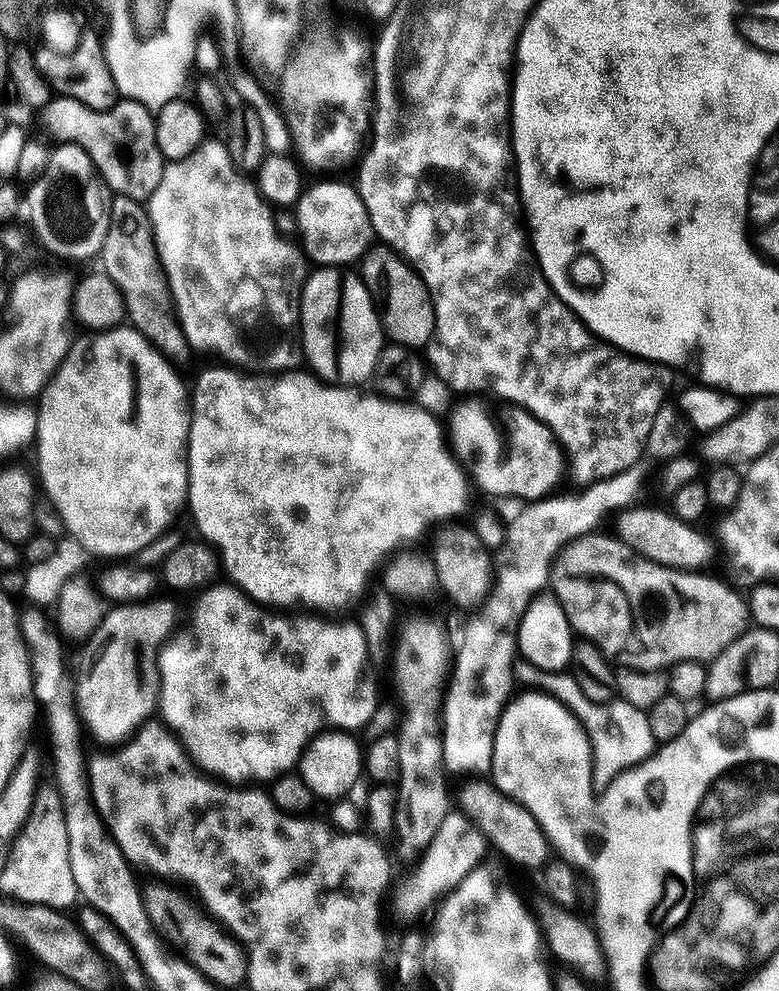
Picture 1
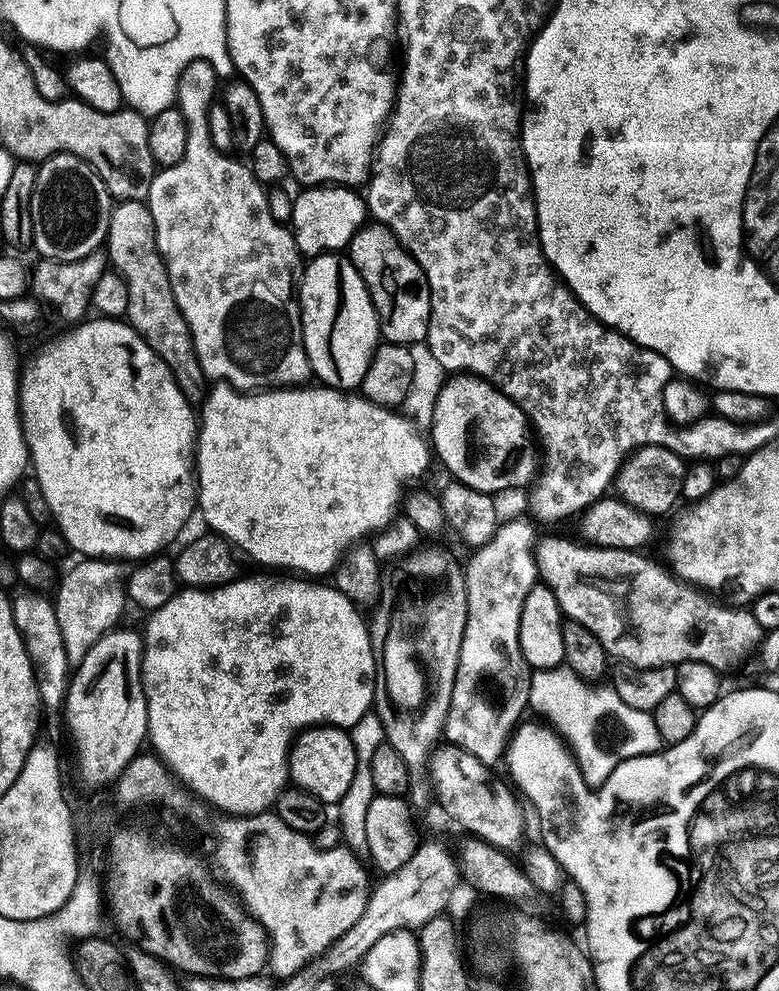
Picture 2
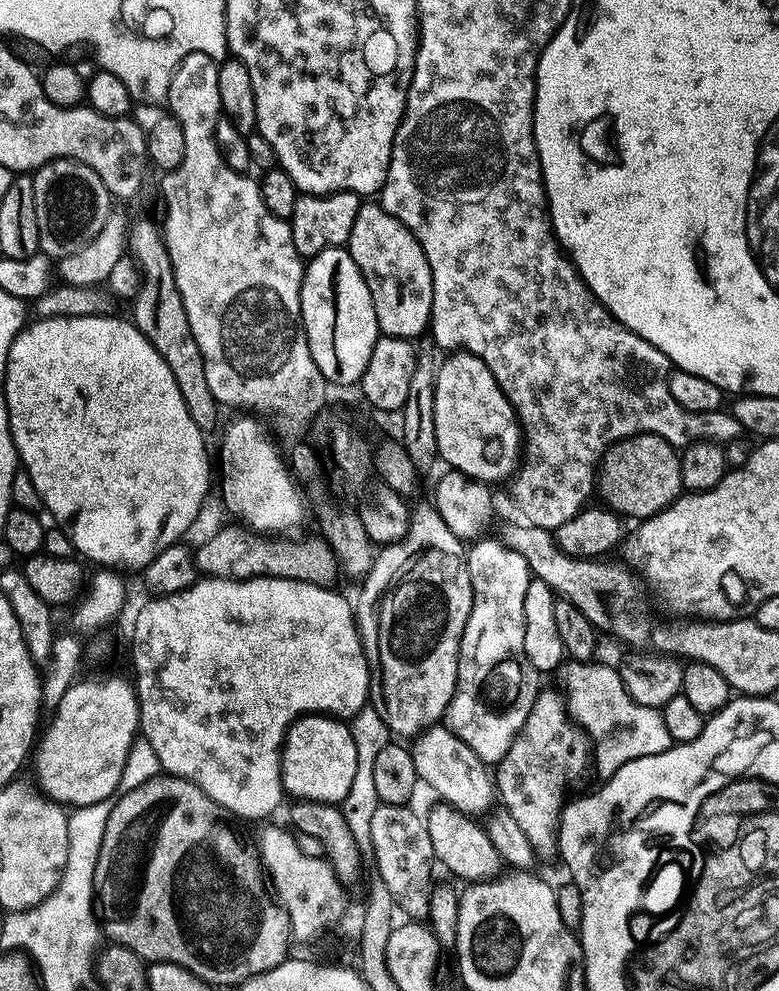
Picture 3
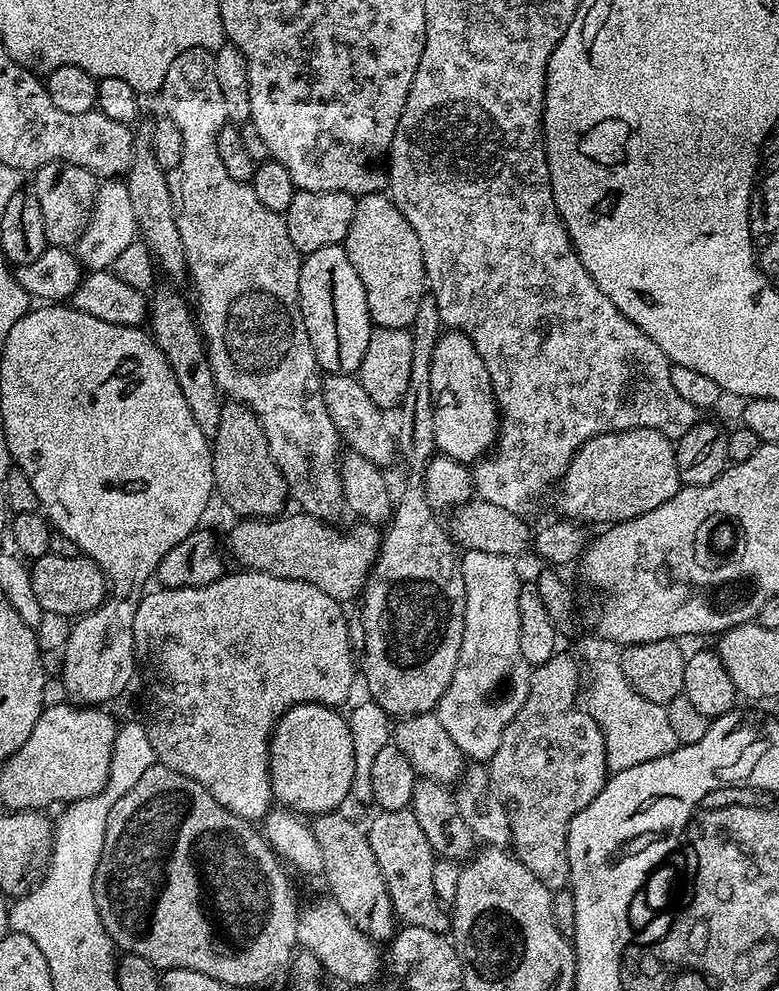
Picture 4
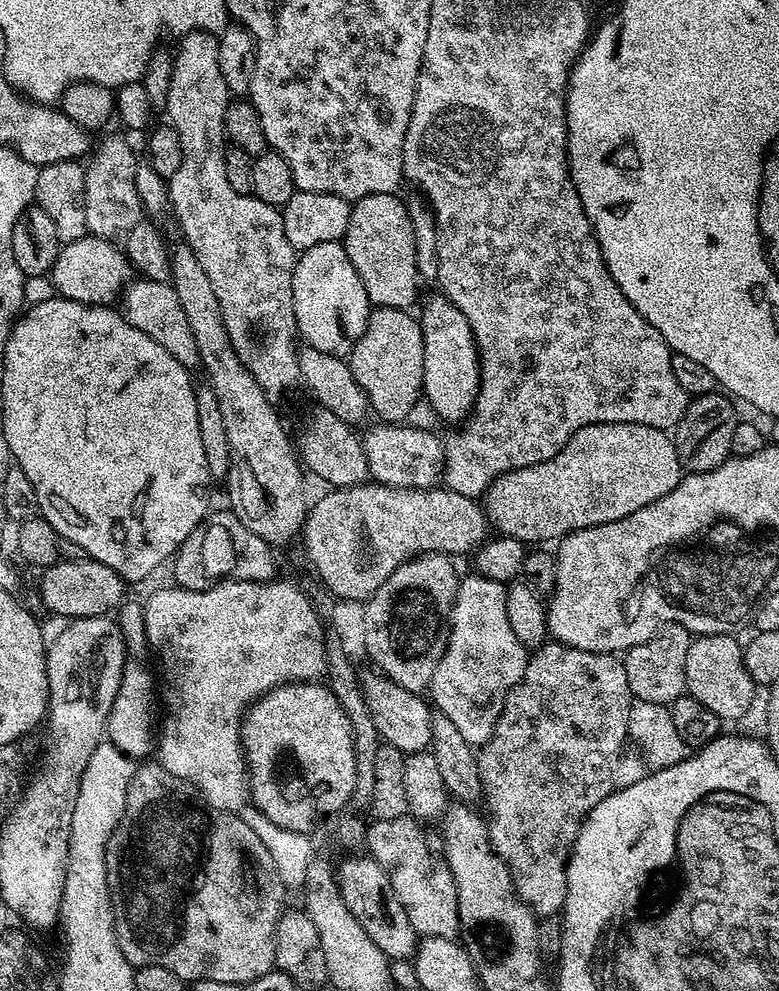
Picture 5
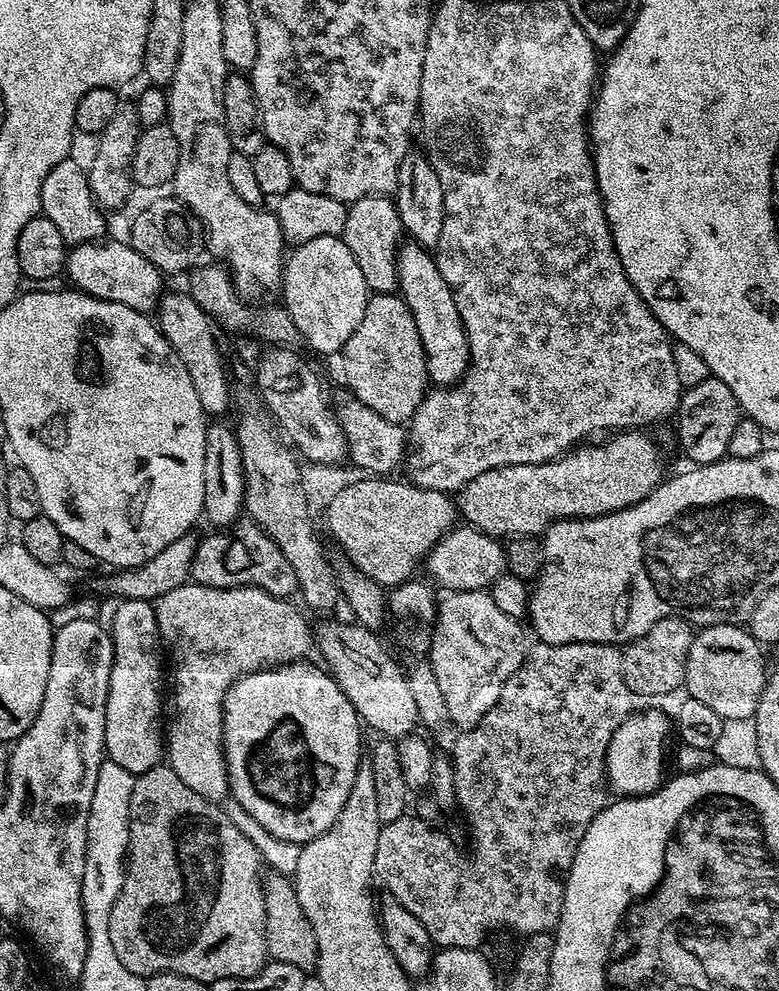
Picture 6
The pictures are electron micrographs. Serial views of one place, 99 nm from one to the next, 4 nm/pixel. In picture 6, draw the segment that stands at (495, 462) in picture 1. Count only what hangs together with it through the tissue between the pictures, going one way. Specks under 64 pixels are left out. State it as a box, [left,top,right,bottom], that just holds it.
[396,243,468,386]

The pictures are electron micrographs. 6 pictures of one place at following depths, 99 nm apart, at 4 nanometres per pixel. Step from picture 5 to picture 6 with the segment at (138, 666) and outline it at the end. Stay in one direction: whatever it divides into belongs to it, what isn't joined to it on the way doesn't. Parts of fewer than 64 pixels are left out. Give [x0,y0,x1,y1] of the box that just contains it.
[104,599,166,774]

